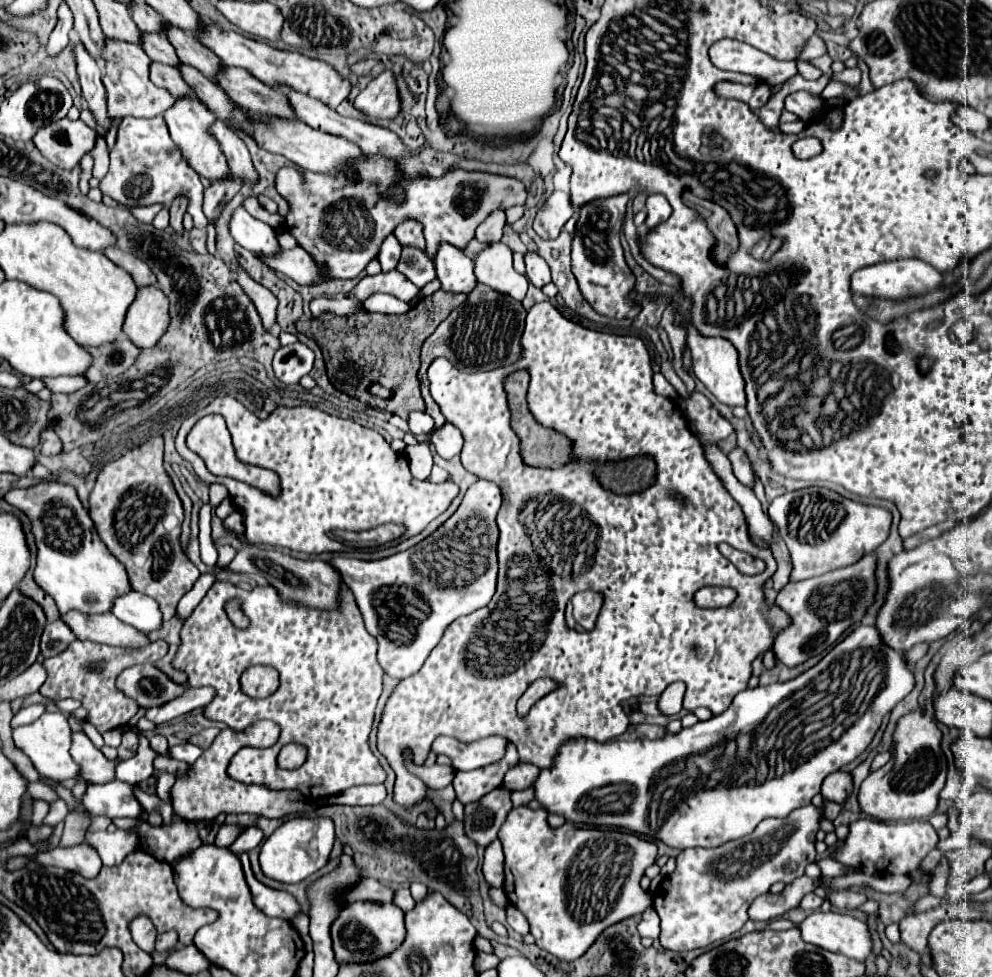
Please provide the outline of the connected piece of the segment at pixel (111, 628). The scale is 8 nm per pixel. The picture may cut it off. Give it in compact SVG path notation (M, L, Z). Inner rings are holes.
M73 611L73 613L61 615L61 621L65 621L69 629L73 629L75 637L81 641L107 643L115 647L145 647L149 643L149 639L143 633L117 621L113 613L85 617L85 613Z

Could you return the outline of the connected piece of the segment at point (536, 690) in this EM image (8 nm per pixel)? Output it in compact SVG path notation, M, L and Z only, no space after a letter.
M537 679L537 681L521 695L521 699L519 699L519 703L517 703L517 713L519 713L519 717L525 717L537 699L545 697L547 693L555 691L557 687L559 687L559 683L557 683L555 679Z

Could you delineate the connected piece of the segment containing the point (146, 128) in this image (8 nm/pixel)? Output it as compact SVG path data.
M161 115L139 119L125 117L117 129L117 141L111 149L111 165L109 173L101 179L99 189L113 197L117 203L125 207L147 207L153 203L171 203L177 195L189 197L189 213L195 221L191 231L191 245L197 253L205 255L205 239L207 239L207 217L203 213L203 185L199 175L185 161L181 149L171 141L165 119Z

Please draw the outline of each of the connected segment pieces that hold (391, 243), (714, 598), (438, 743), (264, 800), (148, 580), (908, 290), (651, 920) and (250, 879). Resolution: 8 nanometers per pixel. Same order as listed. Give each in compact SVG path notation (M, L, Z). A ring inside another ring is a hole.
M391 233L391 235L385 237L385 241L381 243L381 249L379 249L377 259L381 261L383 271L391 271L391 269L397 267L399 257L401 257L401 243L399 243L397 237L393 237L393 233Z
M703 587L695 593L695 603L699 607L729 607L735 601L737 593L729 587Z
M491 735L481 741L461 743L453 737L437 737L433 743L433 753L447 755L457 771L471 771L491 763L501 761L507 749L507 739Z
M259 721L253 723L249 729L237 733L233 729L223 729L213 745L189 767L189 771L183 777L175 779L175 785L171 787L171 803L175 809L175 815L179 815L183 821L213 821L219 813L249 813L267 819L281 819L287 815L312 815L316 804L313 801L303 801L301 793L297 791L269 791L267 787L247 787L227 775L227 765L231 757L241 747L271 747L279 739L279 725L273 721Z
M153 437L107 463L97 475L89 503L97 535L111 555L123 563L131 589L153 597L159 603L163 621L169 621L175 615L177 601L197 581L199 569L187 559L179 543L183 507L163 467L163 437Z
M893 259L855 271L851 277L851 291L859 295L877 295L885 299L905 299L935 289L941 285L941 281L941 273L921 259Z
M649 907L643 913L643 921L639 923L637 929L639 929L641 937L651 937L651 939L659 937L659 915L653 911L653 907Z
M247 853L239 855L243 871L245 871L245 879L247 885L253 893L253 903L267 915L267 917L279 917L279 919L295 919L301 913L301 907L297 903L297 899L293 895L289 895L287 891L275 891L265 887L263 883L259 883L251 871L251 864Z

